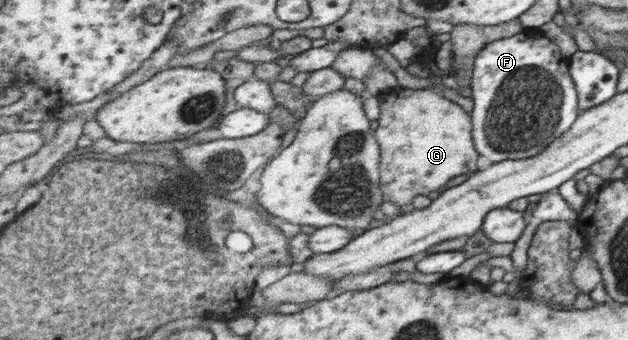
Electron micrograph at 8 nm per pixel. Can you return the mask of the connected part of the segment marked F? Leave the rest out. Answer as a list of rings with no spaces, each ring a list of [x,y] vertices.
[[[541,29],[523,30],[511,38],[489,43],[474,62],[472,97],[472,135],[476,149],[481,156],[487,157],[493,163],[521,160],[541,154],[547,146],[572,128],[579,114],[570,74],[570,59]]]

